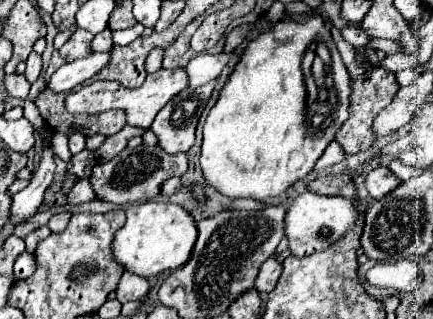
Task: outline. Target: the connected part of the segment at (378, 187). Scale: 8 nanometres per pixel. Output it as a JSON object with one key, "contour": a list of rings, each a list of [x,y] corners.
{"contour":[[[378,167],[364,175],[364,187],[368,189],[368,193],[374,201],[382,199],[384,195],[388,195],[388,191],[392,191],[398,185],[400,185],[400,181],[394,177],[394,173],[388,167]]]}

